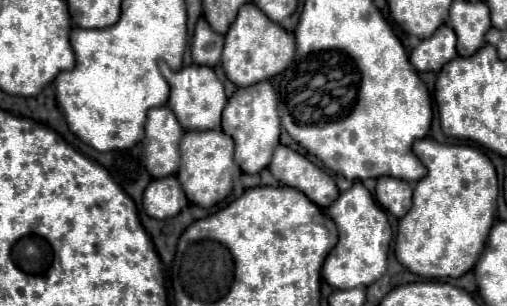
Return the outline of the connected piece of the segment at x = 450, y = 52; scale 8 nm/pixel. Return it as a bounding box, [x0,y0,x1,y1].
[411,24,455,72]

